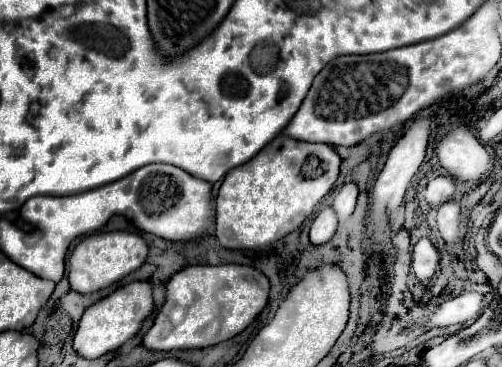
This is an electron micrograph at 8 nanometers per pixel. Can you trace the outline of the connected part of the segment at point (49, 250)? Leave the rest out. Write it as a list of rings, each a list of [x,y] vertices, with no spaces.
[[[164,163],[140,167],[124,179],[84,193],[68,197],[32,197],[22,205],[20,217],[36,227],[40,237],[38,245],[30,249],[30,265],[26,265],[26,269],[36,277],[58,283],[64,275],[62,257],[66,257],[66,249],[70,247],[72,239],[98,231],[112,215],[128,215],[128,219],[132,219],[140,231],[152,233],[166,241],[192,241],[200,237],[208,225],[210,197],[210,189],[204,179],[192,177],[186,171]]]

